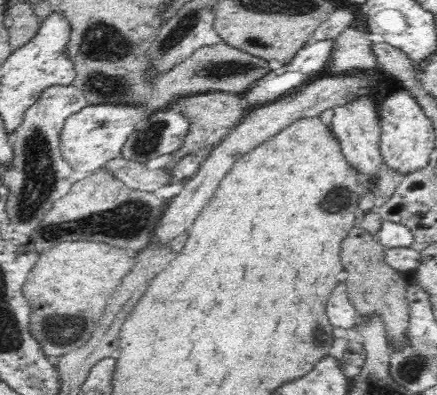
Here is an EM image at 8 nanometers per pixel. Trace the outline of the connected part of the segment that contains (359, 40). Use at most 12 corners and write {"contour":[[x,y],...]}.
{"contour":[[367,32],[334,39],[324,74],[379,73]]}

